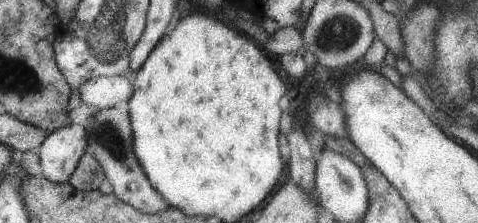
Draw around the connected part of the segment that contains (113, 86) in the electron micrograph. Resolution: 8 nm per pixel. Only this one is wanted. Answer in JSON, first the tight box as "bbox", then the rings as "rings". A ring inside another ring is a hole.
{"bbox":[76,76,133,110],"rings":[[[95,76],[85,80],[85,84],[81,84],[76,90],[79,91],[81,102],[99,108],[101,110],[108,109],[119,102],[128,102],[133,96],[132,80],[124,76]]]}

